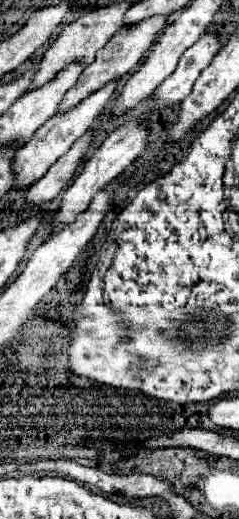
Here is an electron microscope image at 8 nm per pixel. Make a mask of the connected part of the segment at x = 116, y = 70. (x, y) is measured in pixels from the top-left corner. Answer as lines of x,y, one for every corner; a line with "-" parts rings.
153,16
151,20
143,20
143,24
137,24
135,28
121,28
95,56
95,62
91,62
79,76
77,84
65,94
59,110
65,112
71,106
75,106
77,102
81,102
85,96
89,96
91,92
99,90
103,84
107,84
113,78
119,78
123,74
129,74
137,68
137,64
143,60
145,52
149,52
149,48
155,44
159,32
167,26
167,16

